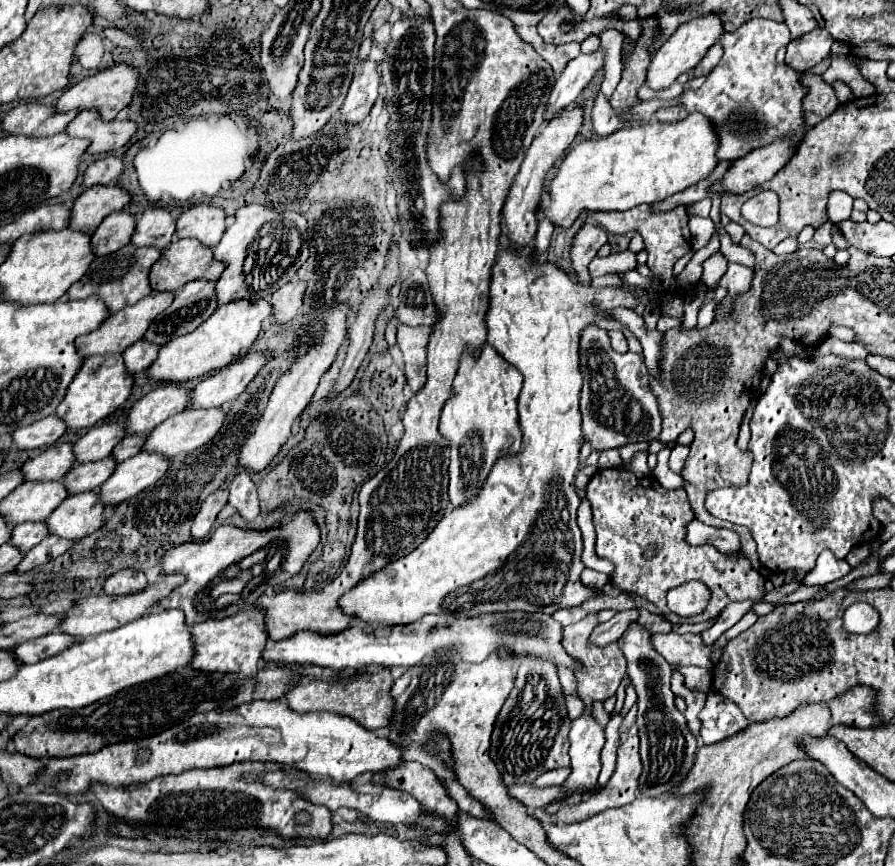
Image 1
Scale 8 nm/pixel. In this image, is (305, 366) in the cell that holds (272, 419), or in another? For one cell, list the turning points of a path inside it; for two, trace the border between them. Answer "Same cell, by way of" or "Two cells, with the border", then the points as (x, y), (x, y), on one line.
Same cell, by way of (281, 402)

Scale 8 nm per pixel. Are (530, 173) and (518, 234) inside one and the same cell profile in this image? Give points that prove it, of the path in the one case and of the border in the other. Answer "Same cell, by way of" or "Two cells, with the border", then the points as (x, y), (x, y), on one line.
Same cell, by way of (530, 196), (519, 217)

